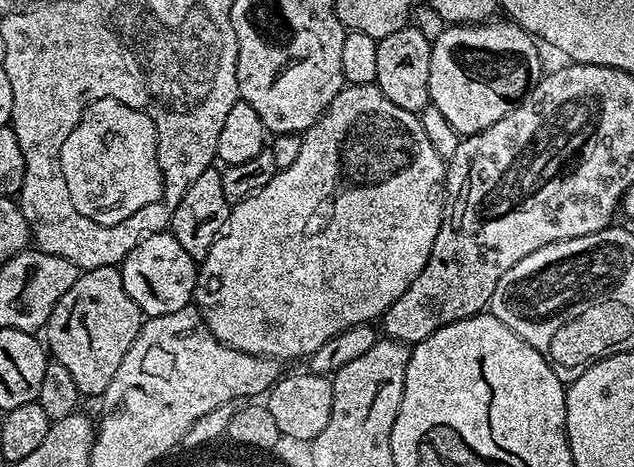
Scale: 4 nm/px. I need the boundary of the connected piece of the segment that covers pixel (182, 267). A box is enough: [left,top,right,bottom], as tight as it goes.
[118,231,198,318]

